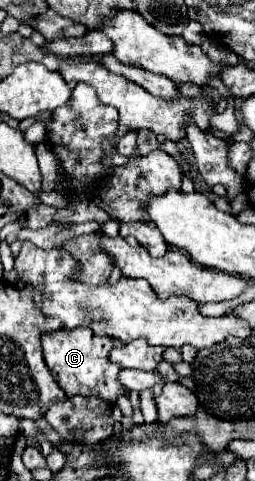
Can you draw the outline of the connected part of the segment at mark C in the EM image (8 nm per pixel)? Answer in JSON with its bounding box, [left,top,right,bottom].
[42,327,128,403]

